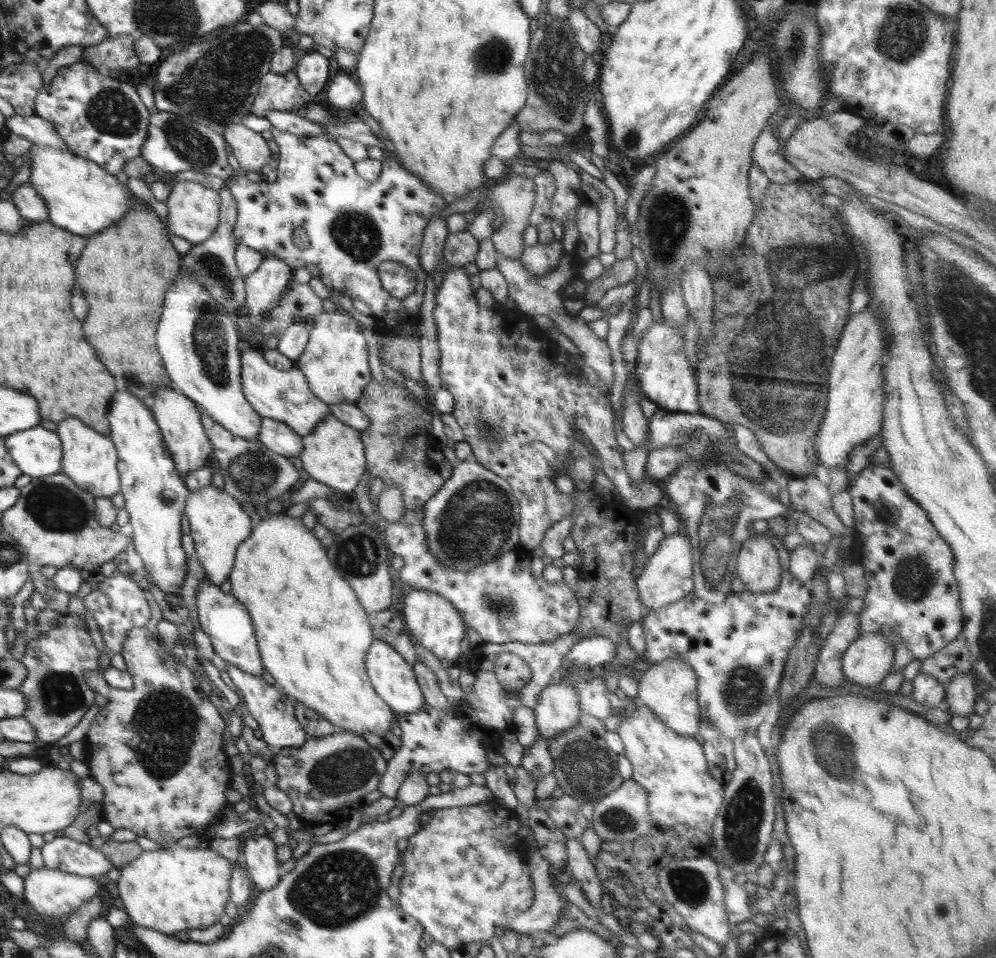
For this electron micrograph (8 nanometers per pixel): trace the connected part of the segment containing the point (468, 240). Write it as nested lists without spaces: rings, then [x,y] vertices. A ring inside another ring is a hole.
[[[468,230],[453,232],[446,237],[443,259],[453,267],[465,267],[476,260],[479,240]]]

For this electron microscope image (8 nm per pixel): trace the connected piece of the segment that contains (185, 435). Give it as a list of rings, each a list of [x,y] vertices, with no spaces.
[[[161,386],[155,392],[150,409],[158,429],[162,432],[165,445],[172,453],[176,472],[179,472],[180,478],[185,481],[187,474],[206,465],[206,460],[213,453],[212,443],[206,436],[201,422],[200,408],[175,388]]]

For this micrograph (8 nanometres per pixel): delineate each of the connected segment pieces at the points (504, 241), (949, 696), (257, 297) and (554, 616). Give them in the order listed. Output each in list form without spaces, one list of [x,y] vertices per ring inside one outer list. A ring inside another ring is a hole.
[[[510,174],[506,182],[490,187],[488,196],[494,200],[500,212],[504,212],[504,221],[500,227],[493,231],[491,239],[494,248],[506,258],[519,260],[524,252],[523,232],[529,225],[528,218],[531,216],[535,202],[535,183],[534,180],[527,179],[525,176]]]
[[[973,671],[957,674],[950,681],[950,685],[945,686],[945,700],[943,704],[953,716],[970,716],[973,713],[974,704],[980,699],[974,687],[976,673]]]
[[[275,256],[264,257],[260,266],[245,278],[245,306],[249,326],[260,326],[265,312],[279,303],[292,276],[289,264]]]
[[[365,471],[353,492],[366,520],[384,530],[382,533],[392,555],[403,558],[404,566],[398,574],[400,580],[413,589],[433,590],[449,600],[466,626],[474,628],[485,643],[544,644],[570,633],[576,627],[580,612],[576,594],[564,580],[558,584],[548,584],[542,575],[534,576],[531,573],[531,551],[514,548],[496,560],[477,564],[471,570],[447,568],[427,550],[423,506],[406,510],[400,521],[388,522],[379,515],[376,507],[372,508],[369,496],[371,481],[372,478]],[[376,519],[380,522],[375,522]]]

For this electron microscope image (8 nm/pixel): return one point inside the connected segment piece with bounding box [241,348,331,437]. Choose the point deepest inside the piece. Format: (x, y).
(285, 396)

